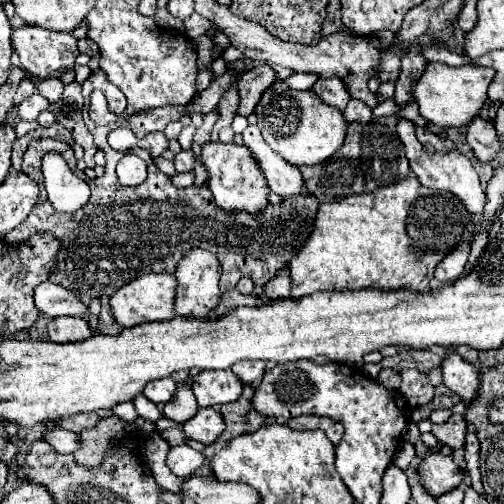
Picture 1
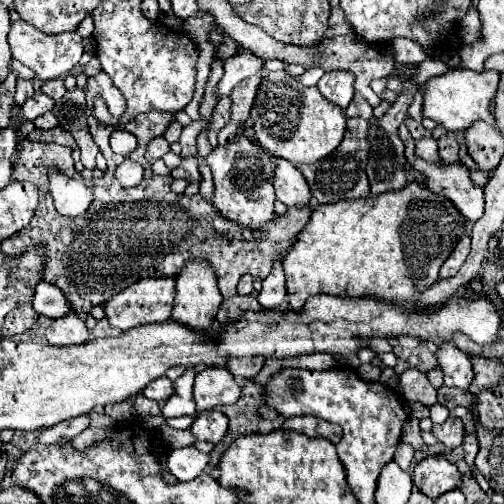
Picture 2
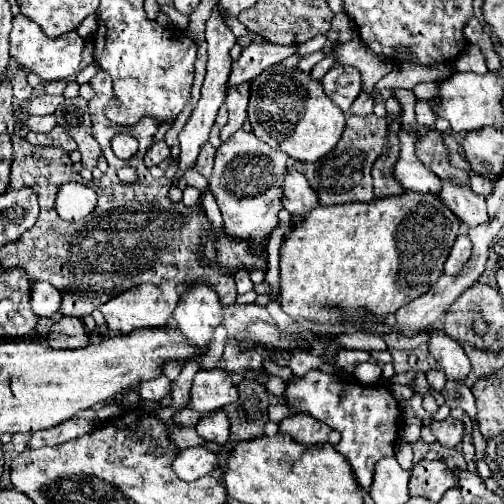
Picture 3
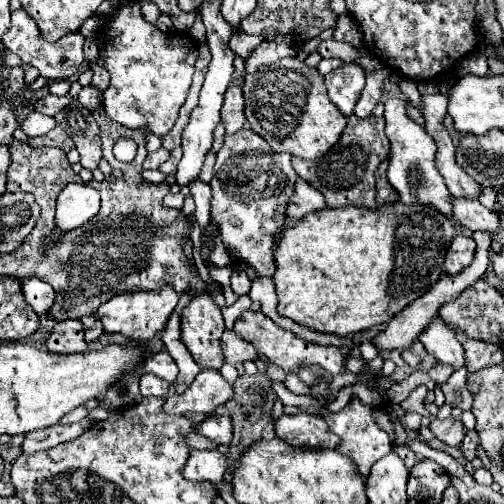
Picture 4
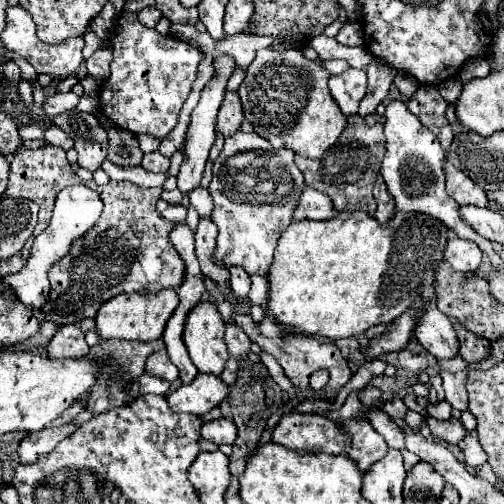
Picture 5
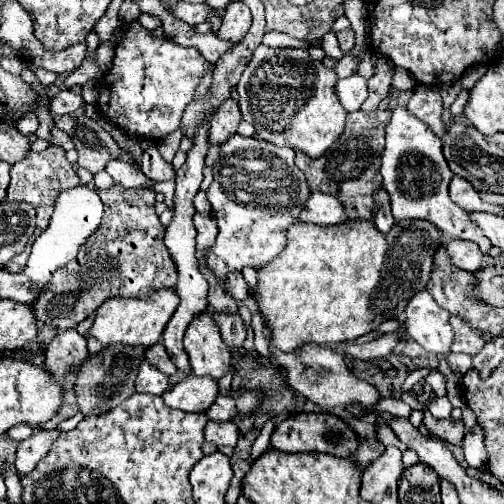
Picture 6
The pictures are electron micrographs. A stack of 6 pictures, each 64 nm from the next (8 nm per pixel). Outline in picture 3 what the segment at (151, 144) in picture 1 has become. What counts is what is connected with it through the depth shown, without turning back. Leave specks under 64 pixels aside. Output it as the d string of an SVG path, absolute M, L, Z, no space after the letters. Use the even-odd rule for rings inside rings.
M162 140L162 142L152 144L152 146L148 148L148 152L146 152L146 156L144 156L144 164L146 164L146 168L150 168L150 166L160 164L162 160L168 160L168 158L170 158L170 148L168 148L166 142Z

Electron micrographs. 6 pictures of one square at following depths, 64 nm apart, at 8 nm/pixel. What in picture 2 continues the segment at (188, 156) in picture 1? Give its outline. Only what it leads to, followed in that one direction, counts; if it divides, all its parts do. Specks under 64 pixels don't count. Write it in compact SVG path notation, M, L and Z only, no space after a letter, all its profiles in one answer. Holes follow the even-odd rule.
M182 158L182 164L172 170L172 178L184 178L186 182L200 182L202 176L200 176L200 170L198 170L198 162L196 158Z

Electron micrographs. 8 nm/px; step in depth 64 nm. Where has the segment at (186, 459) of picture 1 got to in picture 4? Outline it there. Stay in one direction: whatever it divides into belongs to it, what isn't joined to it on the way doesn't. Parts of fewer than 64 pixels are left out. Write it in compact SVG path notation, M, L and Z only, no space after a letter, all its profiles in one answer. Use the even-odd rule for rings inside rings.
M192 450L184 468L184 478L192 482L212 482L218 486L228 472L226 456L218 450Z

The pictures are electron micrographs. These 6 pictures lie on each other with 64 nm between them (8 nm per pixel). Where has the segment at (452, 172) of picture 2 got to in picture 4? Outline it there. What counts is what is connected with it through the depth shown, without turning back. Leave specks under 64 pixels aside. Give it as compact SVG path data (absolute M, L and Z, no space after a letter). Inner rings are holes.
M454 200L454 218L472 232L488 232L490 236L496 236L502 230L500 216L484 208L478 200Z

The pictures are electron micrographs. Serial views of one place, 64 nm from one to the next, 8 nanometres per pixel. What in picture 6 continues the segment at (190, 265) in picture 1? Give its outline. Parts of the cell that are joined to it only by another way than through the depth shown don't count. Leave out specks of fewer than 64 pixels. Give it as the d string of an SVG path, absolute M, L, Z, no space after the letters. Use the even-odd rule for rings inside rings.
M208 312L190 324L184 336L184 350L194 376L220 380L232 366L232 352L224 340L220 340L220 330L212 324L212 316Z

